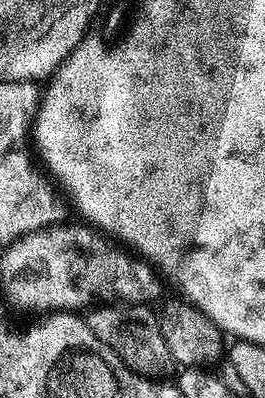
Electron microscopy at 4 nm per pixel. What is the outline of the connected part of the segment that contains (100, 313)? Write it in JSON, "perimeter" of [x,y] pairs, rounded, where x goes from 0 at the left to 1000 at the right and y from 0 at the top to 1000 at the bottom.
{"perimeter":[[[411,764],[332,781],[321,802],[336,829],[351,829],[381,859],[408,864],[506,935],[558,950],[615,950],[653,925],[653,907],[638,859],[623,854],[623,839],[600,817],[604,796],[577,776],[581,771],[532,764]]]}

